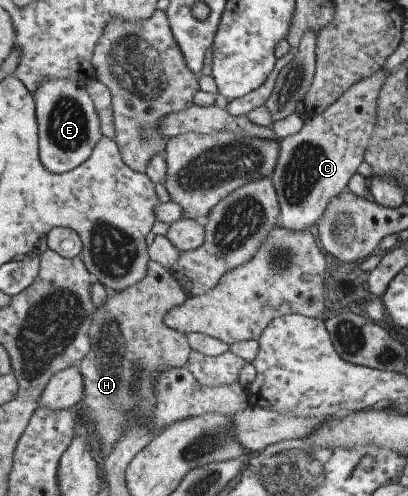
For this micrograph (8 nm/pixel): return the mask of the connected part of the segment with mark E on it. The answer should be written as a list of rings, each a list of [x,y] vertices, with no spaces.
[[[46,79],[38,83],[31,94],[37,124],[38,159],[50,173],[63,173],[84,163],[102,137],[100,119],[86,86],[85,82],[74,79]]]

